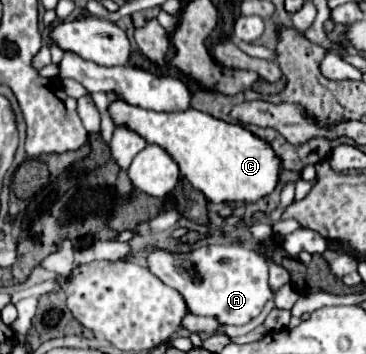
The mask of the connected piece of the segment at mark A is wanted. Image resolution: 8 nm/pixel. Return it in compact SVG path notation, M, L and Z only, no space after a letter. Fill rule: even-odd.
M147 244L143 256L151 274L155 274L163 284L179 290L179 294L183 294L183 300L187 302L187 312L195 316L209 316L219 320L221 324L241 326L259 316L265 302L273 298L273 292L267 284L267 260L247 246L209 244L187 254L171 254Z

